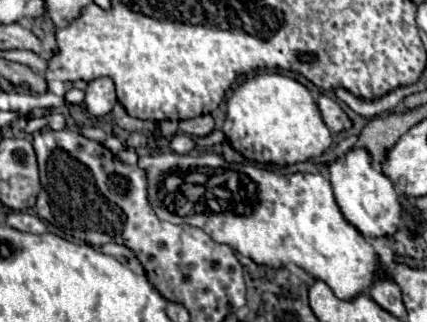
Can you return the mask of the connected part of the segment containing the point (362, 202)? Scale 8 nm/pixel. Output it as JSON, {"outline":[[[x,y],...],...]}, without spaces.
{"outline":[[[351,149],[329,165],[329,181],[343,217],[365,237],[377,239],[393,235],[399,227],[403,205],[401,195],[395,191],[389,177],[371,167],[371,157],[365,149]]]}

